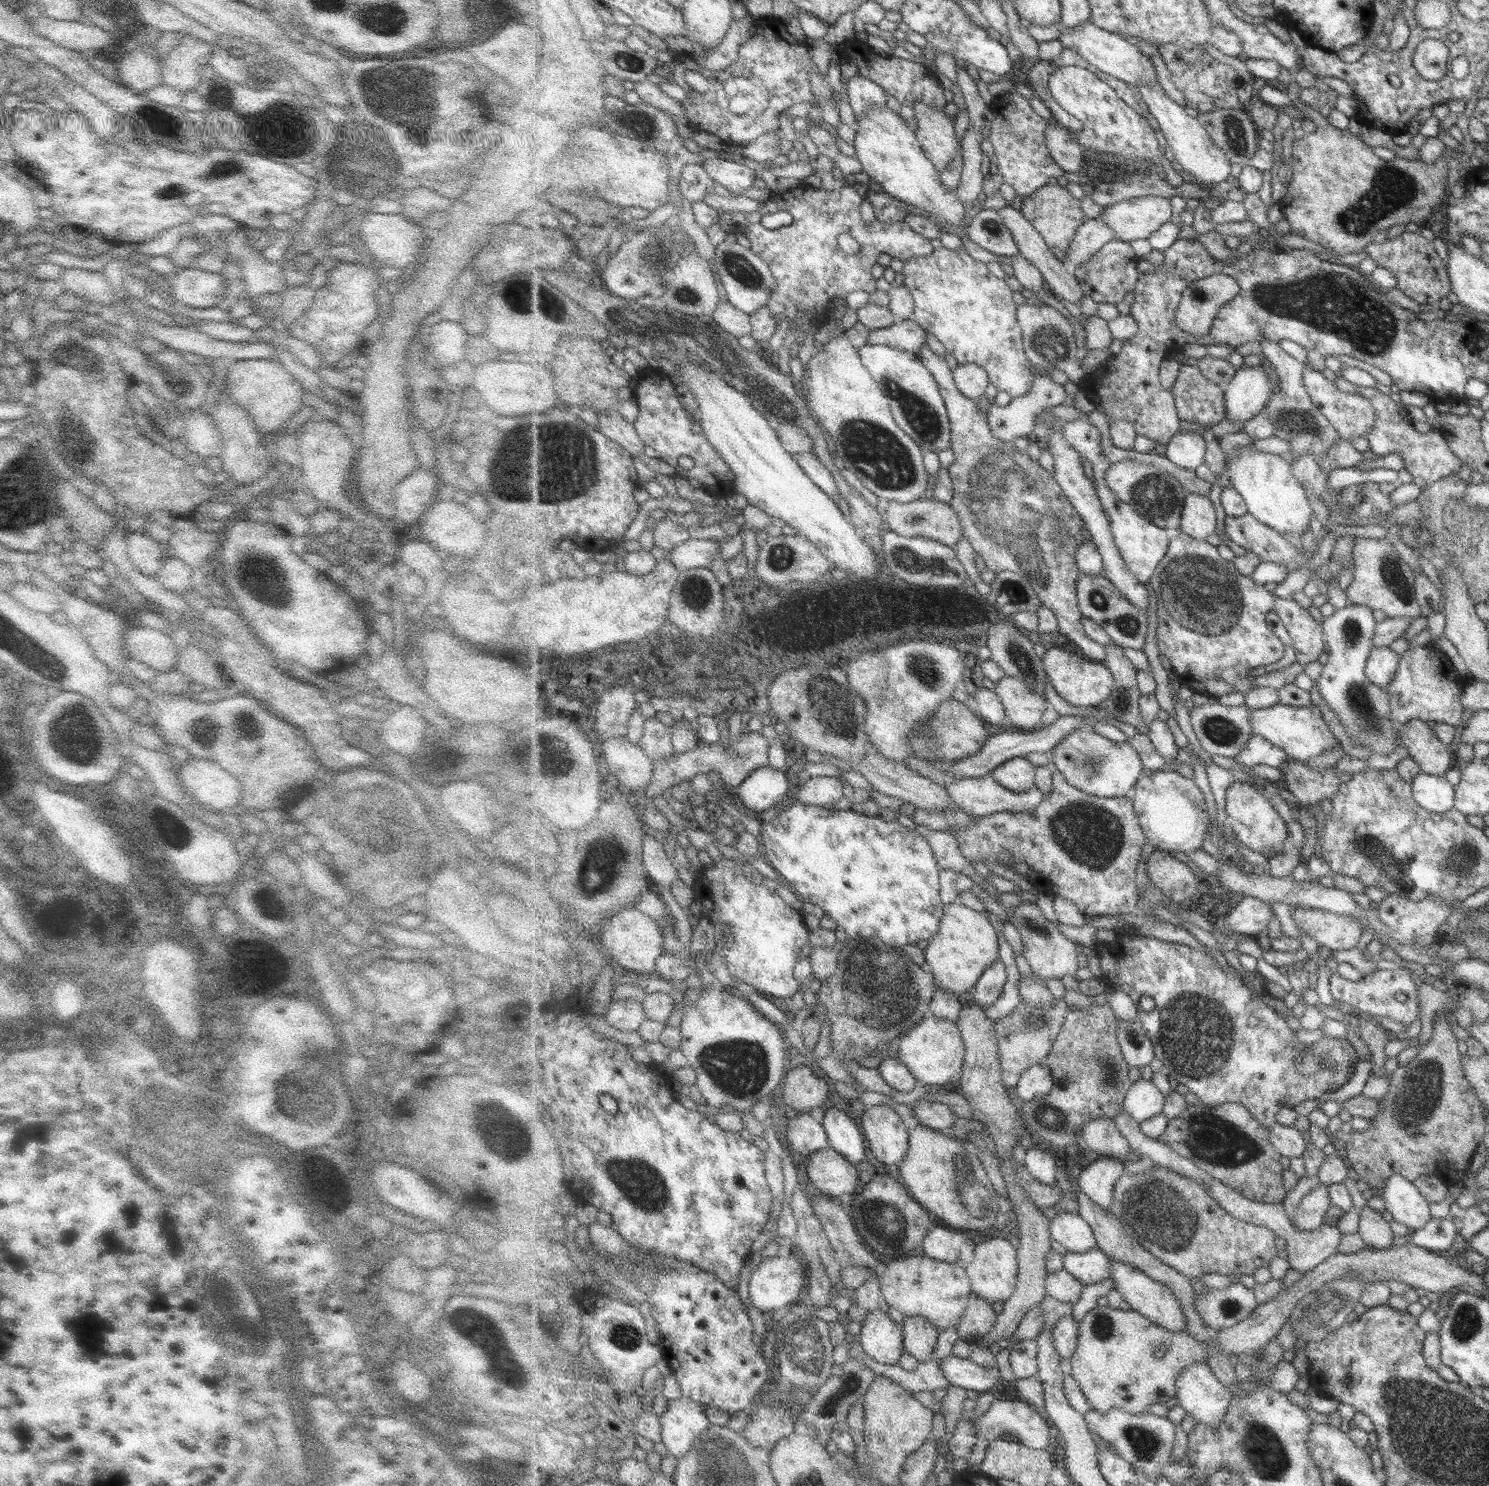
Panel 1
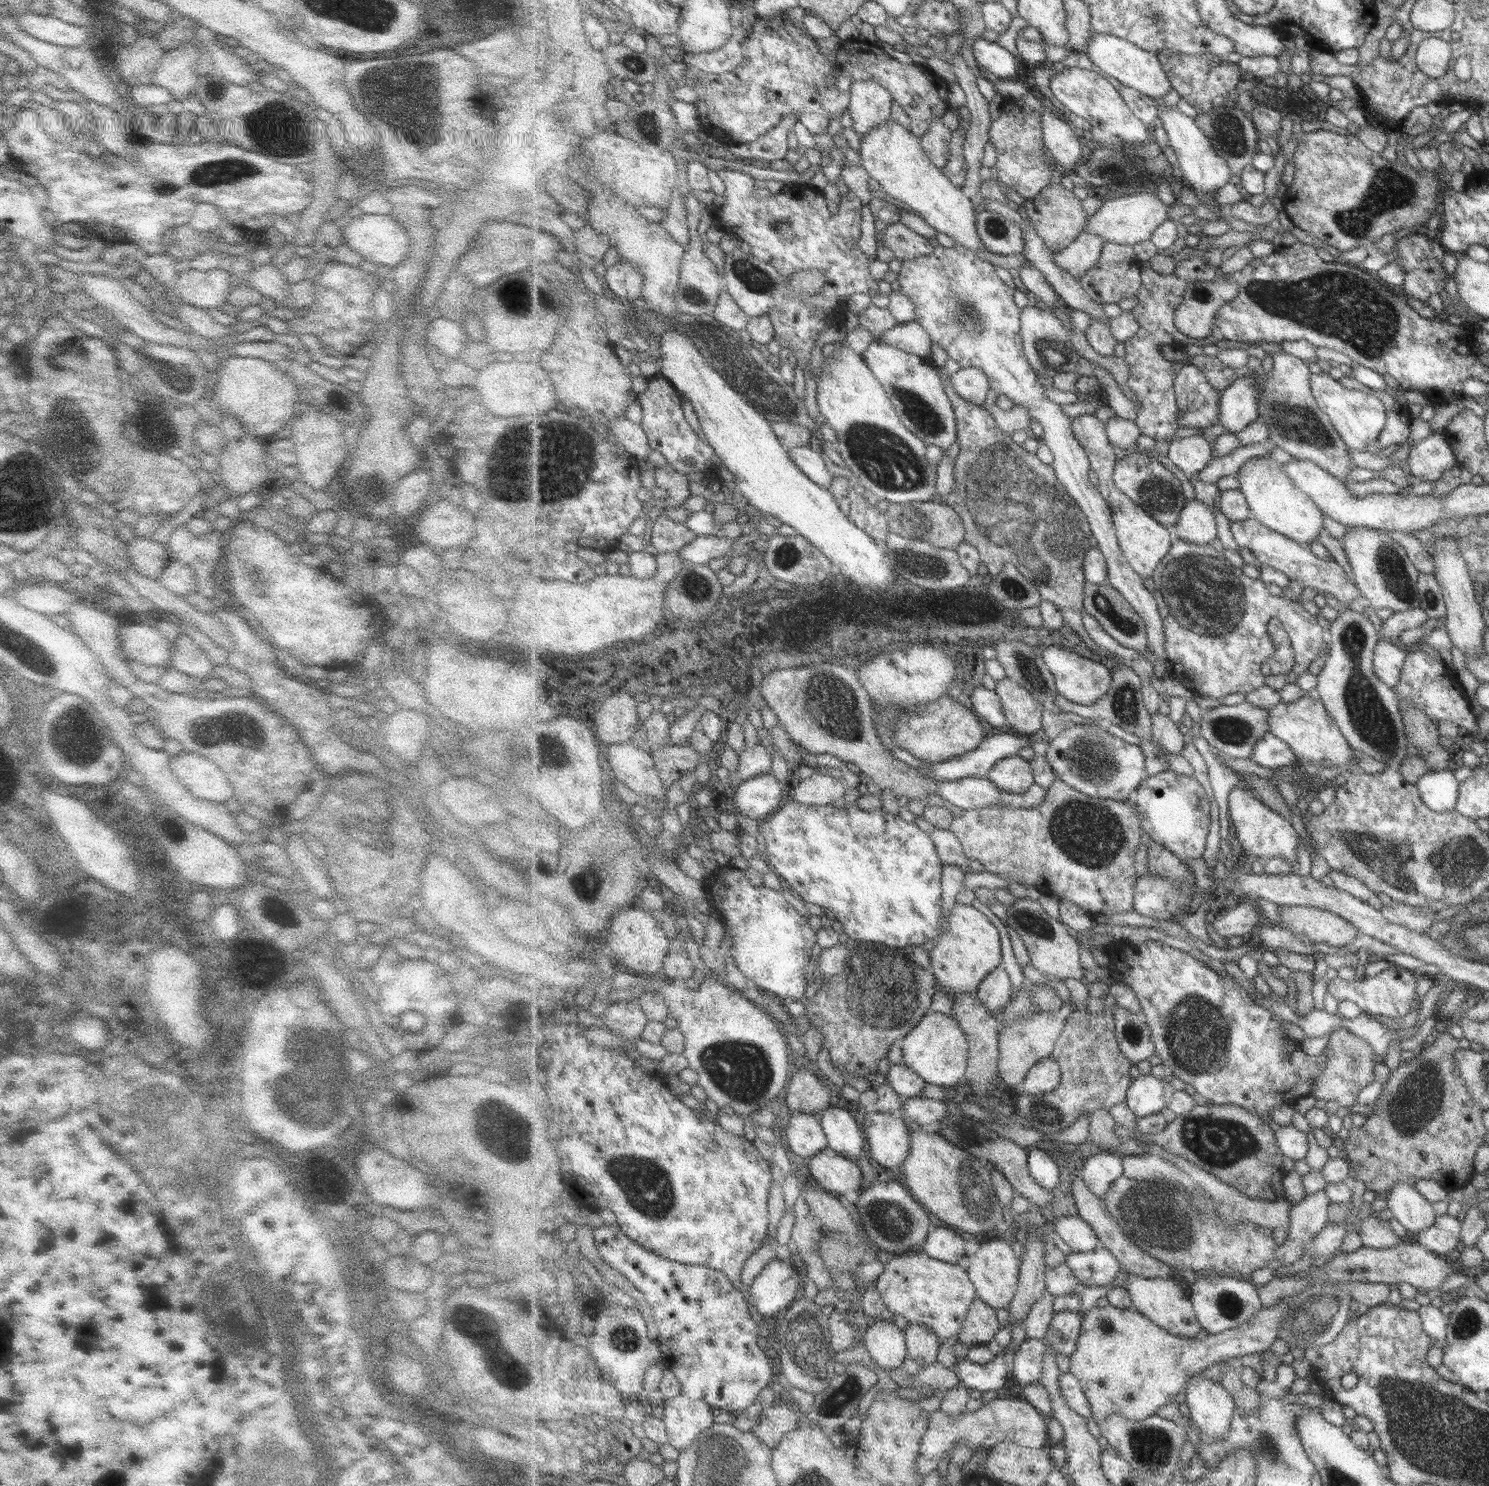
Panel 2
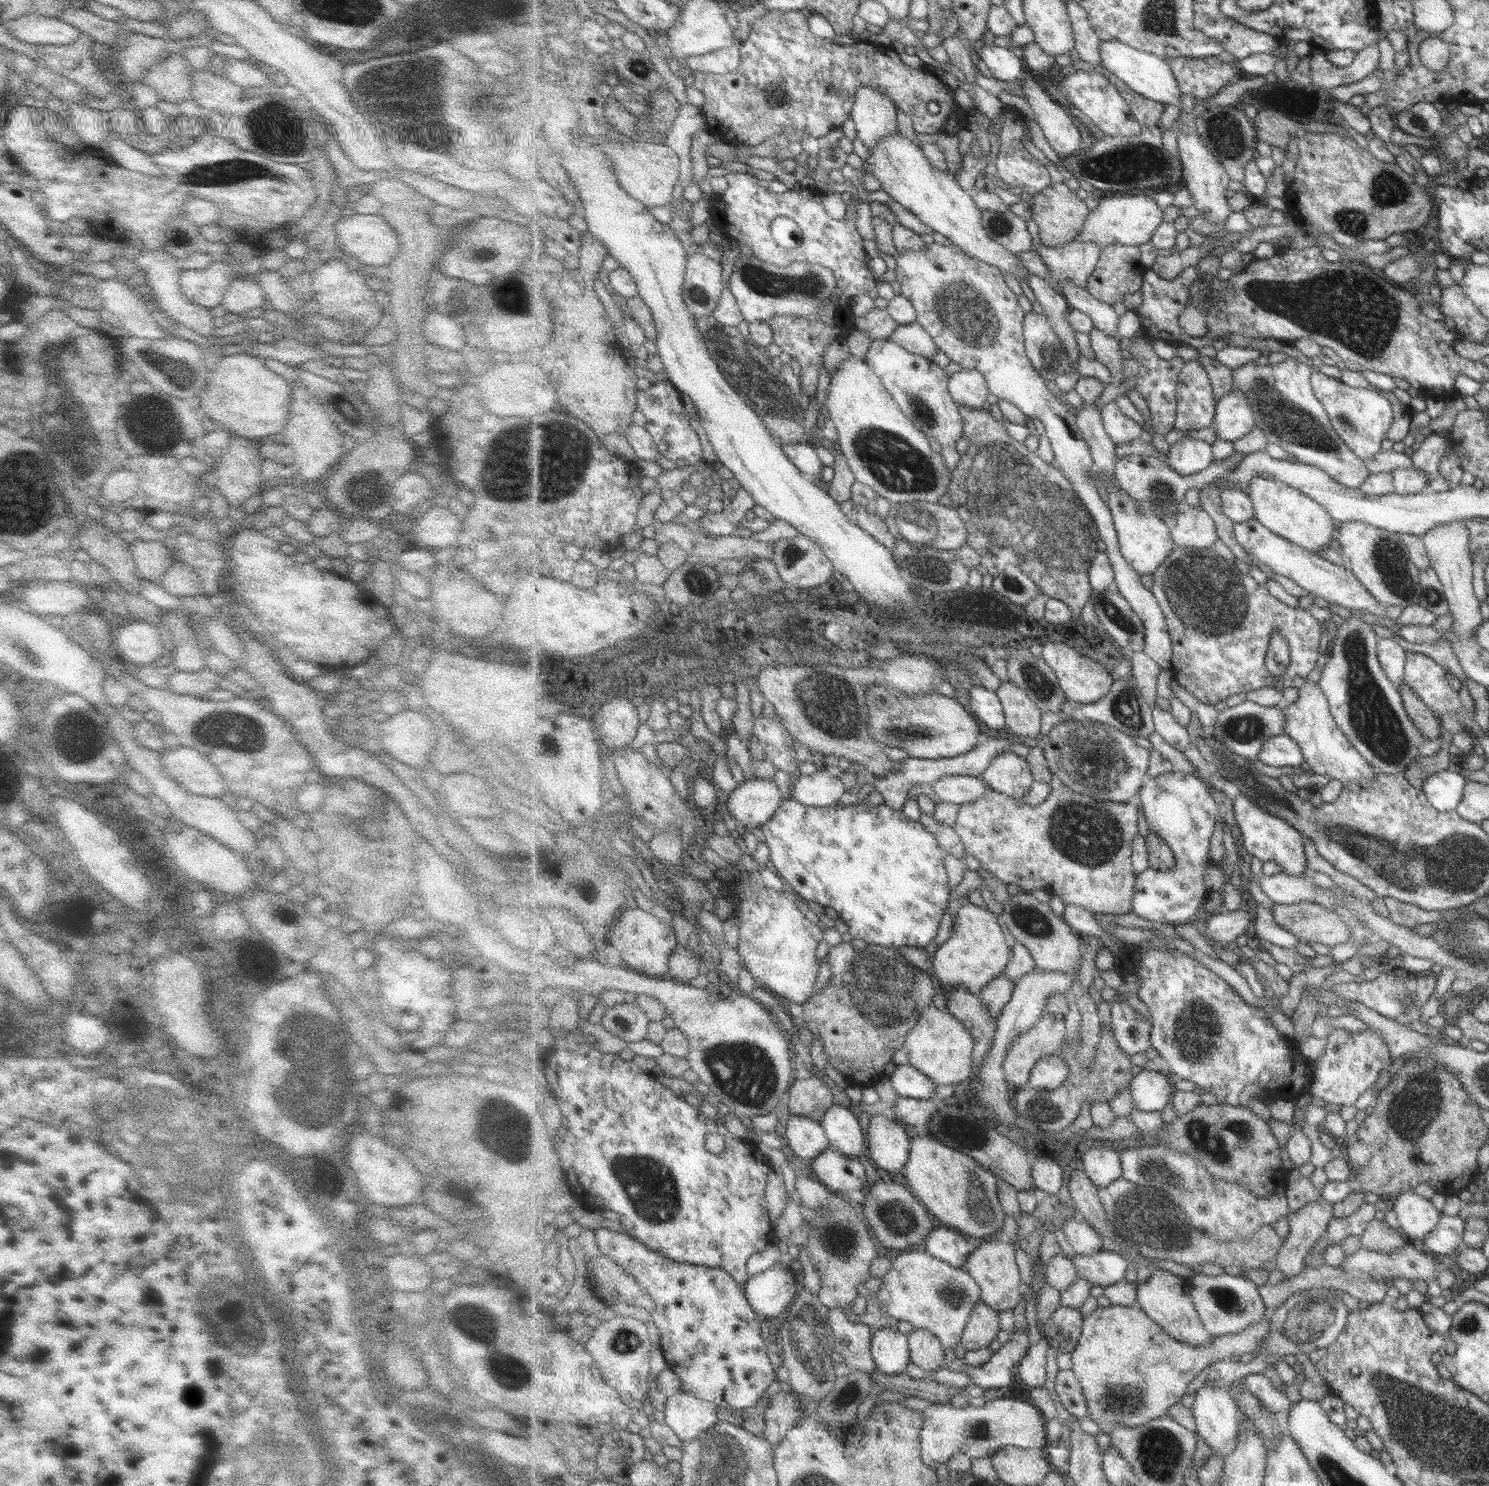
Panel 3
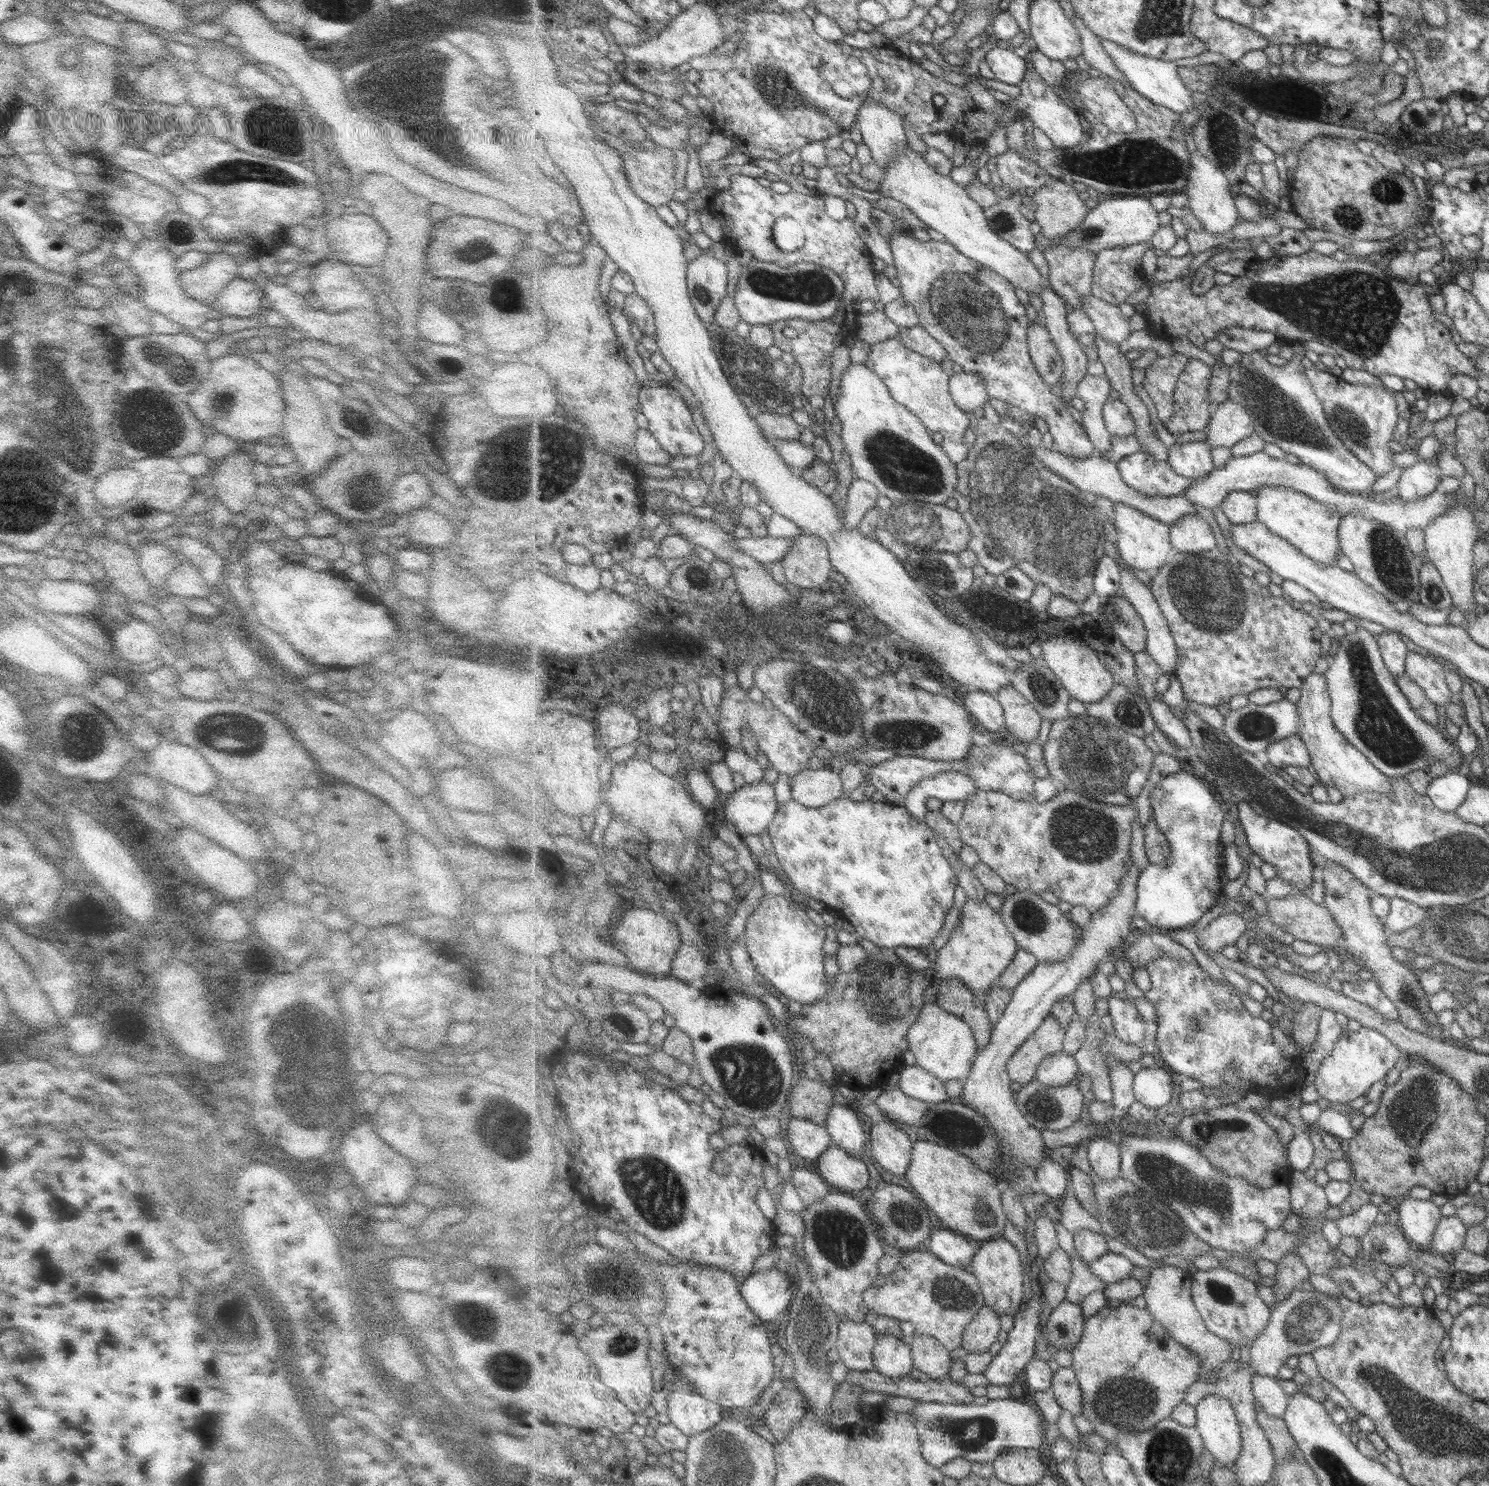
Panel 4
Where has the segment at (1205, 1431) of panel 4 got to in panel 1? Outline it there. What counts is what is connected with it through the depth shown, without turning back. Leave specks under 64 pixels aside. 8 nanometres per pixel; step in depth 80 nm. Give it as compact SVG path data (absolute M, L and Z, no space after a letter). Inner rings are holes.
M1209 1364L1195 1365L1177 1381L1179 1406L1190 1414L1196 1422L1207 1426L1220 1426L1230 1411L1234 1394L1221 1384Z

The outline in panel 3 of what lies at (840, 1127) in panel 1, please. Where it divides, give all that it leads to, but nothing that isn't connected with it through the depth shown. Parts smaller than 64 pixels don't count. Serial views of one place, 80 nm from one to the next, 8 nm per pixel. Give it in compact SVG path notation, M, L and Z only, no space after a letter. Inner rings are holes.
M841 1105L831 1107L820 1122L826 1129L830 1147L851 1157L859 1156L865 1150L865 1134L859 1118L849 1108Z

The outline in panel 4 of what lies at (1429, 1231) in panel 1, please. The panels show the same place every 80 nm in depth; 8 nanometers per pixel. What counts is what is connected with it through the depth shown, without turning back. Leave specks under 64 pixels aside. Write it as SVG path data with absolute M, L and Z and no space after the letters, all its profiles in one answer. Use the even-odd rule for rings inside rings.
M1454 1215L1439 1219L1432 1235L1432 1246L1429 1251L1435 1251L1446 1257L1450 1257L1462 1248L1466 1228Z

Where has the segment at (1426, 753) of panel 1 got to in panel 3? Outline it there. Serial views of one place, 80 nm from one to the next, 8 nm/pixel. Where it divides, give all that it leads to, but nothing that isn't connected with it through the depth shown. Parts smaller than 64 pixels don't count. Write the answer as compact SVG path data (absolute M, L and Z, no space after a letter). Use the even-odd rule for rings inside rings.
M1405 683L1400 684L1404 707L1415 726L1428 738L1433 740L1439 738L1441 734L1439 718L1437 718L1422 698Z

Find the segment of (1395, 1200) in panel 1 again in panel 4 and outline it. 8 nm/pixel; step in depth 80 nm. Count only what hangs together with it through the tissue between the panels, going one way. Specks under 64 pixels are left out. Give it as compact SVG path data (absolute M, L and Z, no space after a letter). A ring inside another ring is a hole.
M1408 1195L1396 1206L1400 1216L1398 1224L1405 1236L1413 1244L1420 1244L1429 1252L1435 1227L1442 1218L1439 1207L1430 1200L1419 1200Z

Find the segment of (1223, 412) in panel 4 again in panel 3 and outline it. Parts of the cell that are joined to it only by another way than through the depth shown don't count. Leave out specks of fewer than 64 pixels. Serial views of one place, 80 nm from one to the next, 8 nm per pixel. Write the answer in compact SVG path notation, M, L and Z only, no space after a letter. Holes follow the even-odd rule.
M1233 391L1218 400L1213 426L1216 438L1227 442L1234 443L1245 435L1249 435L1256 426L1256 421L1247 393Z

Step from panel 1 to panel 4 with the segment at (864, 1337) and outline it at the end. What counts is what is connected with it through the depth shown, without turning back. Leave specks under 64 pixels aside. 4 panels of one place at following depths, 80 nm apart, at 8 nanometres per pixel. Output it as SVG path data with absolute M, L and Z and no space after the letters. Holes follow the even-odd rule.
M879 1335L877 1340L878 1343L874 1348L875 1369L883 1376L895 1380L909 1376L914 1368L914 1358L909 1343L891 1335Z

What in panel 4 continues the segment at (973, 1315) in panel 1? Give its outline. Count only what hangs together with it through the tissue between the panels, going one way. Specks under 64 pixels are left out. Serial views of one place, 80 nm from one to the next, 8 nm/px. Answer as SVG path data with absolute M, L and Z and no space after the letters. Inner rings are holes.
M987 1306L975 1315L974 1320L967 1325L962 1342L962 1348L967 1351L967 1354L988 1352L989 1348L997 1342L1002 1331L999 1316L997 1312Z

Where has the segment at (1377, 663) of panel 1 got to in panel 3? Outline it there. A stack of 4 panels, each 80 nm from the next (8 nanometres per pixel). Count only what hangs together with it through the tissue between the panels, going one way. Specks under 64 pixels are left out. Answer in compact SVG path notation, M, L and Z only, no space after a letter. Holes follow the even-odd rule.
M1395 636L1379 639L1378 657L1386 675L1399 687L1404 682L1407 651L1404 642Z

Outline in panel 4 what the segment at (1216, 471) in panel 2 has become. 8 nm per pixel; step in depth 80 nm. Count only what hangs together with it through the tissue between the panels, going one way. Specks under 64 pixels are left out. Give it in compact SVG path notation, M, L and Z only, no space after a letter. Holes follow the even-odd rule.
M1143 450L1123 457L1118 466L1123 482L1146 495L1183 495L1197 482L1180 476L1168 462L1157 460Z

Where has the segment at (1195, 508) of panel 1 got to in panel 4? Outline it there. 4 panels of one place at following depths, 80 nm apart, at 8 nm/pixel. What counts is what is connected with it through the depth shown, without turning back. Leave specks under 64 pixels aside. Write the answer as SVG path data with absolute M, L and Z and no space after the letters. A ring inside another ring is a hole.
M1190 514L1170 527L1170 539L1176 552L1185 554L1216 550L1215 534L1211 526L1198 514Z

